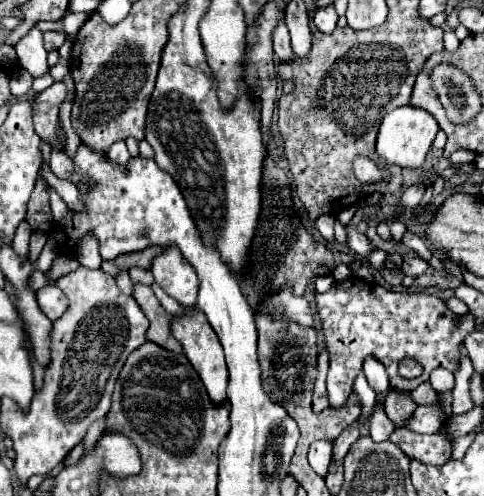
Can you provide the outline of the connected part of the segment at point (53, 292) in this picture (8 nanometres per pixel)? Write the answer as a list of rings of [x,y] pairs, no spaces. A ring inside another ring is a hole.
[[[51,284],[37,290],[37,302],[41,312],[49,320],[57,320],[67,310],[67,296],[57,286],[51,286]]]

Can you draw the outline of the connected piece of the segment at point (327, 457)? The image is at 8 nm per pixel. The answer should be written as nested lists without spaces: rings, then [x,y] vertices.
[[[315,440],[309,446],[309,464],[321,478],[327,476],[327,468],[331,462],[331,448],[333,444],[329,440]]]

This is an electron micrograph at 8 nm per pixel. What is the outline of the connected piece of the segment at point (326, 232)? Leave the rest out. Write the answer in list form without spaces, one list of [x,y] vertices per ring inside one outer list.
[[[321,215],[317,221],[315,227],[319,230],[321,236],[327,241],[335,241],[334,236],[334,224],[336,217],[334,215]]]

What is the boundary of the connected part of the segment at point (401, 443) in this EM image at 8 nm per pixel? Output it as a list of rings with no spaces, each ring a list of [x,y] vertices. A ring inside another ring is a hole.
[[[395,430],[389,440],[395,442],[409,458],[419,460],[421,464],[445,464],[451,460],[451,440],[445,434],[419,436],[403,432],[405,430]]]

